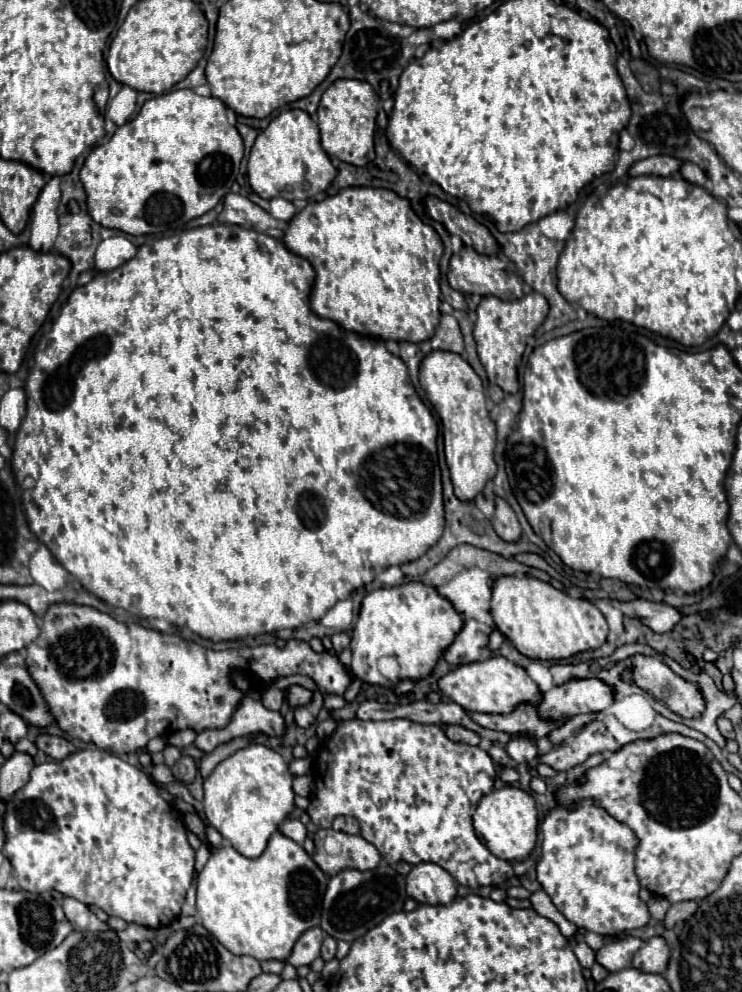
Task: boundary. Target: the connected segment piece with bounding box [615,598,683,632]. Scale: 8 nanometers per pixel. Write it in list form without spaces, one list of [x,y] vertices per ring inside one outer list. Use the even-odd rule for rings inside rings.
[[[643,598],[631,600],[631,602],[617,602],[615,606],[625,614],[625,616],[633,616],[639,618],[645,626],[649,626],[653,632],[669,632],[681,618],[681,610],[667,606],[663,602],[649,602]]]

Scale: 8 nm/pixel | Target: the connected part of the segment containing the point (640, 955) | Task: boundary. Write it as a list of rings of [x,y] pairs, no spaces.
[[[651,938],[637,950],[631,966],[651,974],[663,974],[667,970],[667,964],[669,964],[669,946],[665,944],[663,938]]]

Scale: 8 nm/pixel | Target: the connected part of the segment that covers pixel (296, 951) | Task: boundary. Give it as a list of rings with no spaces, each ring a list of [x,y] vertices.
[[[319,926],[303,932],[293,946],[293,952],[289,956],[289,964],[293,964],[295,968],[311,964],[321,952],[321,942],[323,942],[323,930]]]

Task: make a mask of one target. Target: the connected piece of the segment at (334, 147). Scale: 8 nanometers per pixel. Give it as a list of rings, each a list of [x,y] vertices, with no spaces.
[[[335,80],[323,94],[319,102],[319,130],[321,130],[321,144],[325,152],[341,162],[353,166],[367,166],[375,160],[375,118],[381,108],[379,96],[373,92],[371,84],[361,80]]]

